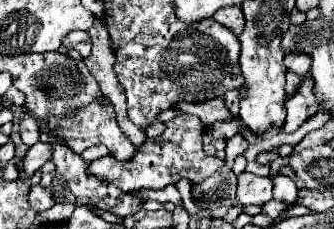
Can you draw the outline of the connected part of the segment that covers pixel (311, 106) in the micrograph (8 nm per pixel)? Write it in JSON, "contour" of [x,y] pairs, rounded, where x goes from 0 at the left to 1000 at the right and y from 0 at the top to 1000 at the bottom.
{"contour":[[[913,328],[892,397],[853,445],[856,533],[847,550],[853,581],[877,581],[949,493],[949,450],[937,415],[937,336]]]}

